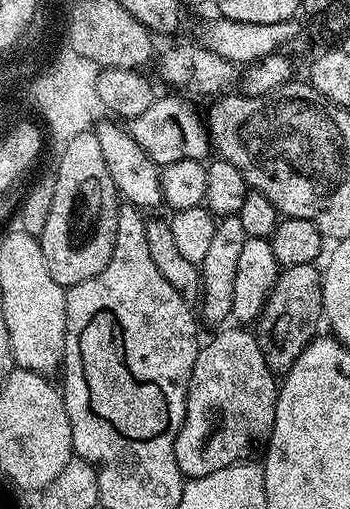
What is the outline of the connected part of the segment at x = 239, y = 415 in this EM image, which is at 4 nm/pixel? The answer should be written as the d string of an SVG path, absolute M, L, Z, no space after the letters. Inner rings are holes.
M236 327L240 329L224 329L212 342L205 344L201 348L198 359L192 368L192 377L188 380L188 398L186 399L186 415L182 427L176 436L174 443L174 459L178 463L178 467L184 472L185 478L191 479L201 477L202 475L214 475L214 471L222 471L222 467L230 467L231 465L239 465L247 462L248 457L252 453L252 448L256 444L267 442L268 436L272 434L272 424L274 423L274 411L276 410L276 394L278 392L278 377L270 371L270 367L266 367L266 359L262 359L262 347L258 347L255 332L246 330L244 327Z

